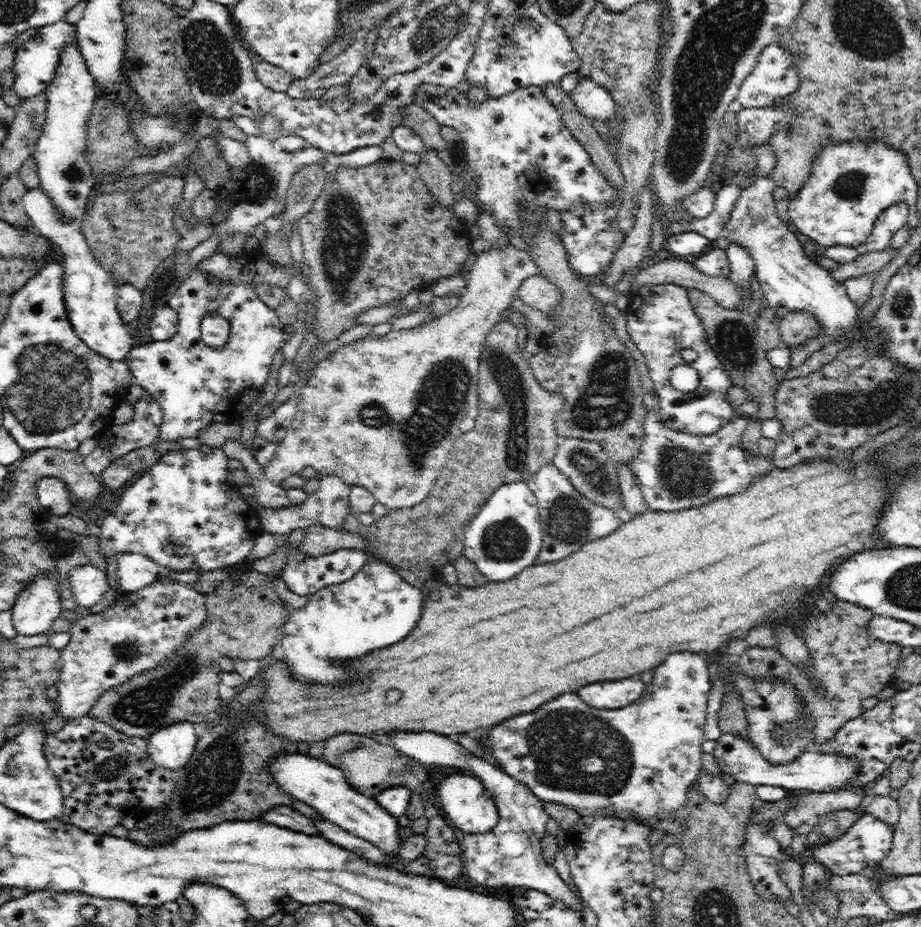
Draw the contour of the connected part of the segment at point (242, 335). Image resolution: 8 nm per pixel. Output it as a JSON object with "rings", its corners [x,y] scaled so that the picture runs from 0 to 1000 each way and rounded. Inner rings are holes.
{"rings":[[[211,289],[208,293],[202,299],[202,302],[198,304],[198,306],[193,310],[191,317],[189,317],[188,321],[183,324],[183,330],[192,338],[193,341],[193,358],[191,361],[187,362],[185,367],[174,367],[163,369],[163,371],[159,371],[156,373],[148,373],[141,376],[141,380],[138,382],[136,391],[139,393],[143,405],[145,406],[147,413],[154,416],[163,427],[167,429],[167,433],[172,434],[174,437],[177,454],[176,462],[174,462],[174,476],[178,476],[182,478],[193,477],[197,472],[214,472],[217,469],[217,466],[228,460],[228,457],[232,457],[232,452],[237,452],[237,457],[241,457],[242,454],[260,454],[263,449],[263,444],[267,444],[269,440],[271,440],[271,436],[280,429],[280,425],[282,422],[289,416],[289,411],[293,406],[293,396],[295,395],[295,389],[298,383],[302,378],[305,378],[307,371],[309,370],[307,360],[308,360],[308,351],[305,350],[302,341],[299,339],[299,334],[295,332],[291,332],[282,321],[280,321],[280,317],[276,314],[276,307],[271,307],[269,305],[263,305],[261,303],[237,303],[235,299],[228,299],[228,294],[224,294],[224,292],[219,292],[219,290]],[[237,338],[241,342],[245,342],[250,347],[251,356],[250,356],[250,366],[246,370],[245,374],[241,375],[230,375],[217,365],[217,355],[218,355],[218,346],[226,339]]]}

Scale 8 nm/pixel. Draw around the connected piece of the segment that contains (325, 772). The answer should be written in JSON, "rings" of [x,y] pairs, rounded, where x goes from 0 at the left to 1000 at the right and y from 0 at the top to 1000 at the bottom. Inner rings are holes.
{"rings":[[[306,813],[293,822],[293,834],[303,852],[315,857],[319,862],[340,871],[349,881],[371,892],[383,901],[401,907],[421,922],[432,923],[436,906],[432,899],[439,885],[422,878],[410,868],[406,859],[392,857],[377,844],[371,831],[330,813]]]}

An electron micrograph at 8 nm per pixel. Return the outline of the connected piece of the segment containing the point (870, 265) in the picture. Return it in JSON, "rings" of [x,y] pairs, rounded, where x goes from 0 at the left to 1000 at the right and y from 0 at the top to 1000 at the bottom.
{"rings":[[[965,265],[960,270],[942,271],[933,274],[925,283],[911,285],[909,289],[901,291],[901,296],[910,303],[929,300],[939,296],[951,294],[960,289],[970,278],[972,272]]]}

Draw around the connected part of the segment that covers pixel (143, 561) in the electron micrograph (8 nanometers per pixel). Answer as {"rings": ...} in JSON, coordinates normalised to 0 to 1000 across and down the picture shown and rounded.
{"rings":[[[148,595],[127,598],[127,619],[129,641],[150,639],[153,634],[166,631],[176,619],[170,606]]]}

